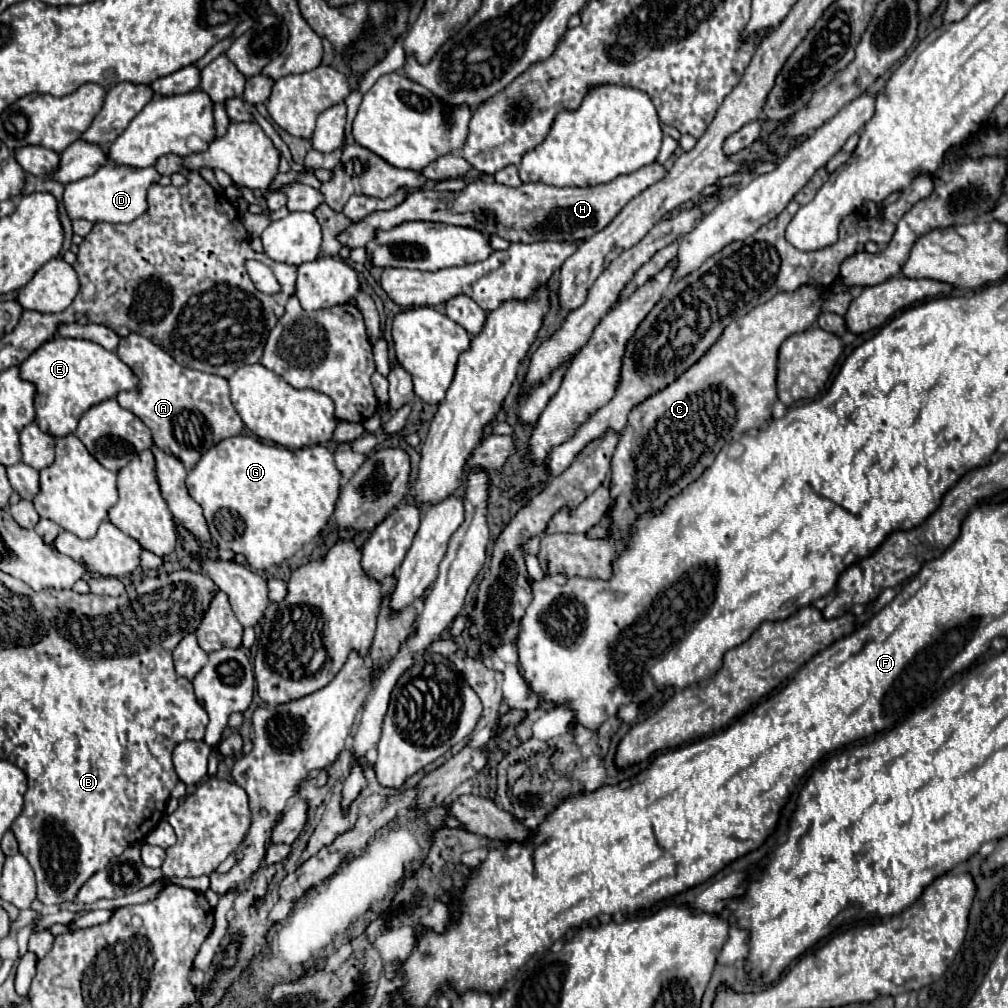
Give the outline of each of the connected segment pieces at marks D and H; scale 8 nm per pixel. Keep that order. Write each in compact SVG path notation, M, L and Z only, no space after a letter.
M107 163L95 175L81 181L67 183L65 209L71 219L87 219L91 223L131 223L147 209L147 189L161 179L155 167L149 169L125 169L125 165Z
M651 163L635 173L619 175L611 183L595 187L573 187L557 189L545 183L523 183L521 187L507 187L495 181L477 179L461 191L435 191L435 189L415 189L409 191L401 205L389 211L377 211L365 215L361 221L351 223L337 241L347 247L365 247L373 241L377 229L393 229L405 221L435 221L447 225L461 225L487 231L489 235L499 235L511 243L535 243L535 241L573 241L589 239L601 229L605 229L613 217L641 191L655 185L665 177L667 169L661 163Z

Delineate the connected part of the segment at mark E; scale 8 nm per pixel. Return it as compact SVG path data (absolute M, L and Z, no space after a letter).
M55 337L43 343L21 363L19 369L21 379L37 385L35 421L39 423L39 429L51 437L67 437L69 433L75 433L81 415L89 407L113 399L119 391L133 389L139 383L137 375L117 357L117 353L103 349L93 341L69 337Z

